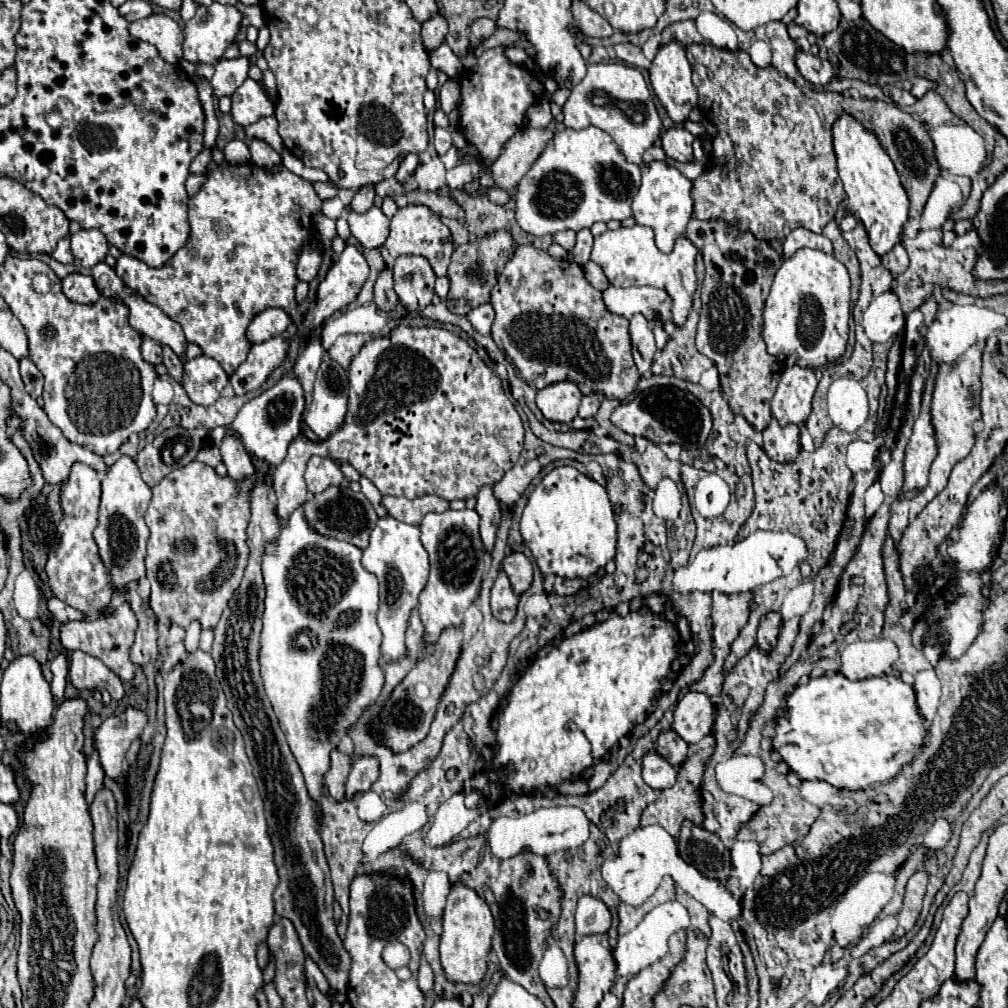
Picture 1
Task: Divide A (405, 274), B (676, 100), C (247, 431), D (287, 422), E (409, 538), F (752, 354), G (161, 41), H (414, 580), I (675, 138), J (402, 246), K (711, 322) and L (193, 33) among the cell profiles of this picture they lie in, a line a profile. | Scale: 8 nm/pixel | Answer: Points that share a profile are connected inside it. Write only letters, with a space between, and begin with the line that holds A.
A
B
C D
E H
F K
G
I
J
L

